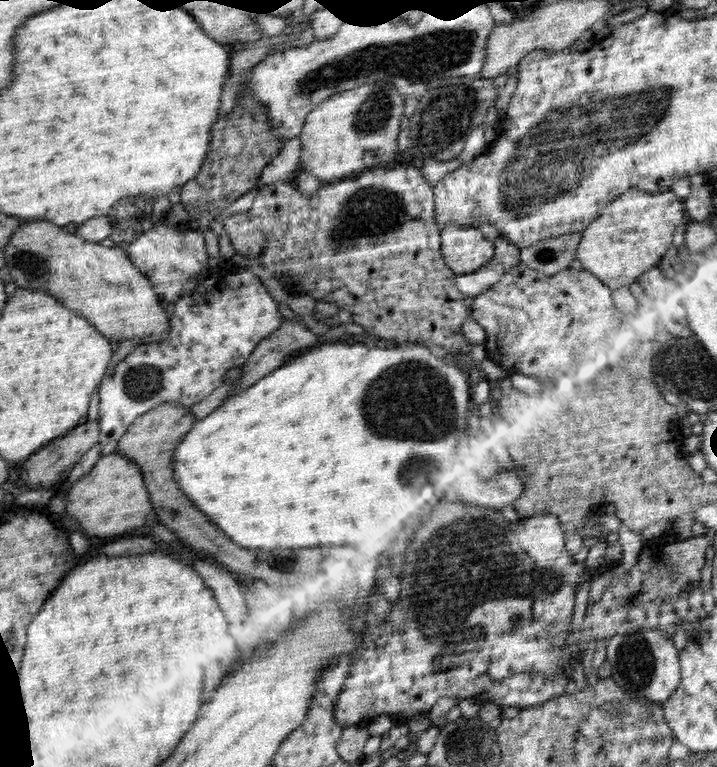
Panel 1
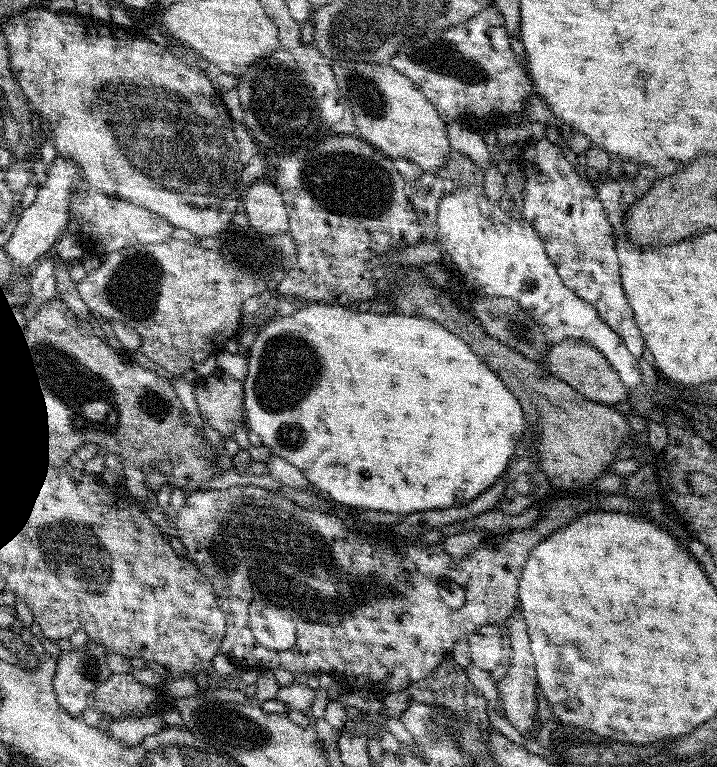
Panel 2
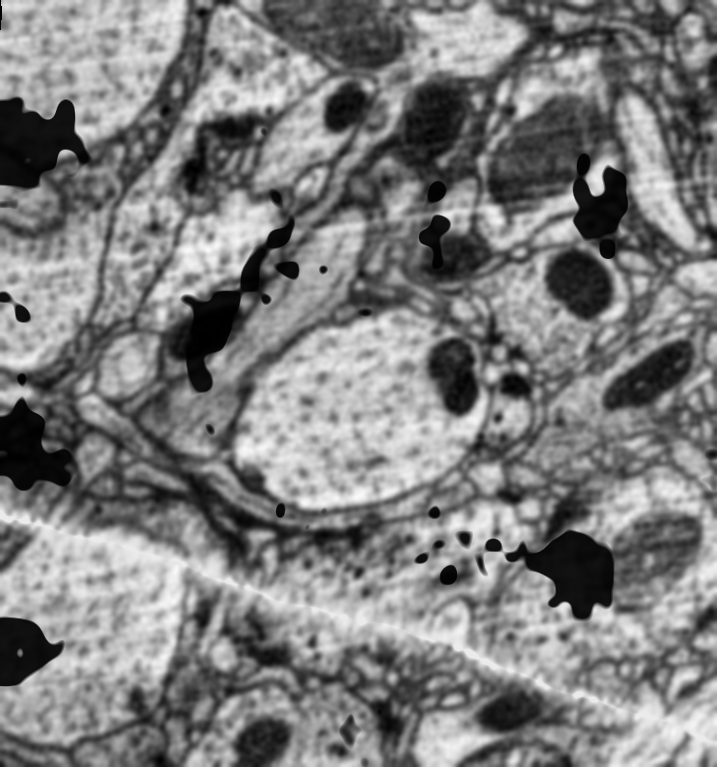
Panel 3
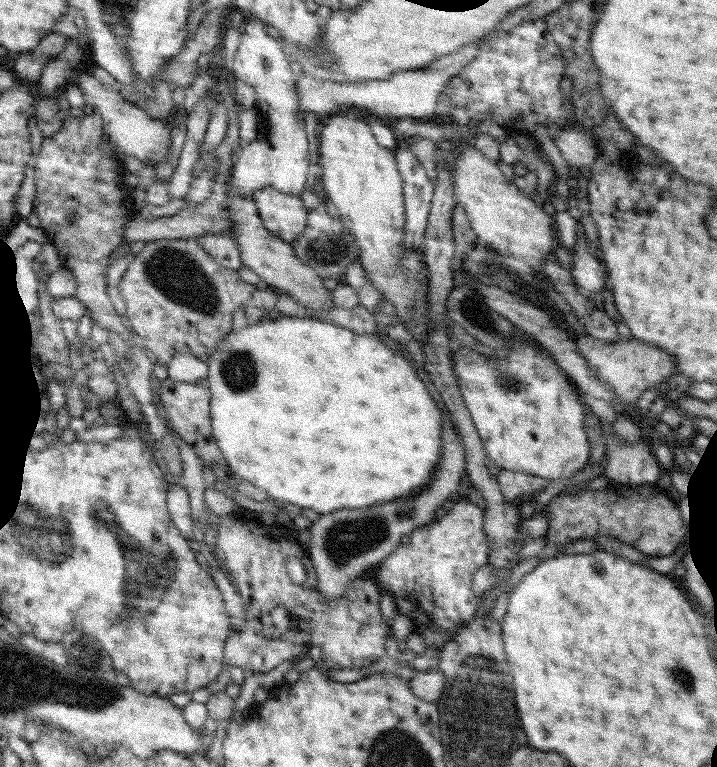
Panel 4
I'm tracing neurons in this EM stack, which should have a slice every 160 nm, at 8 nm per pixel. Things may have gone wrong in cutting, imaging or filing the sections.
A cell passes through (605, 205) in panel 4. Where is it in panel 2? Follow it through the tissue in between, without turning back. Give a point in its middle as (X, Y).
(689, 299)

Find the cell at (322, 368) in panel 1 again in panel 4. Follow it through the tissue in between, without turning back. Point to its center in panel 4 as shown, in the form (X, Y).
(322, 418)

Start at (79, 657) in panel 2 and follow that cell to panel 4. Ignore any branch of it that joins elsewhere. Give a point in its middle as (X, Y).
(61, 763)

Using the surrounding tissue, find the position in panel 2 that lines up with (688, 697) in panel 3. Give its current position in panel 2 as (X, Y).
(36, 693)

